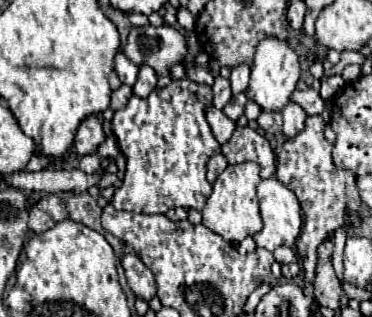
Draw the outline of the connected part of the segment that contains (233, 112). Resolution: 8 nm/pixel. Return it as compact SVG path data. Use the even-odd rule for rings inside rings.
M244 93L234 95L234 97L230 99L230 103L226 103L224 113L226 113L232 121L236 121L240 115L244 115L244 105L246 105L246 101L248 101L248 97L246 97Z

